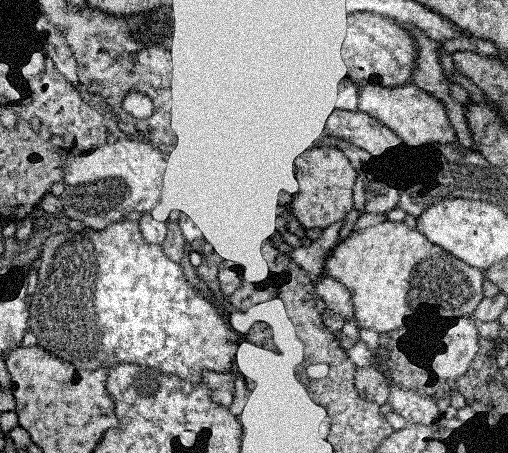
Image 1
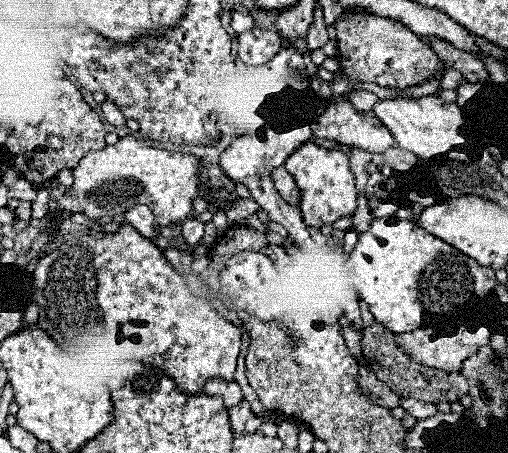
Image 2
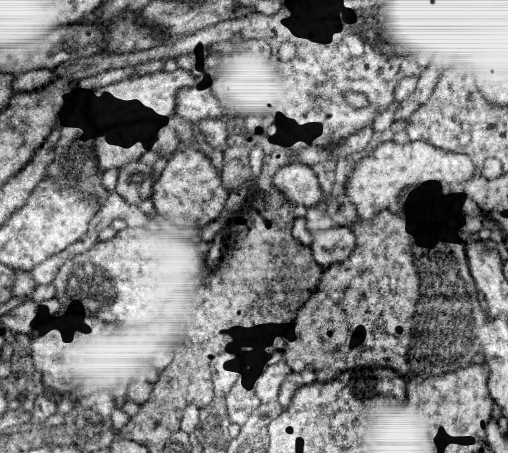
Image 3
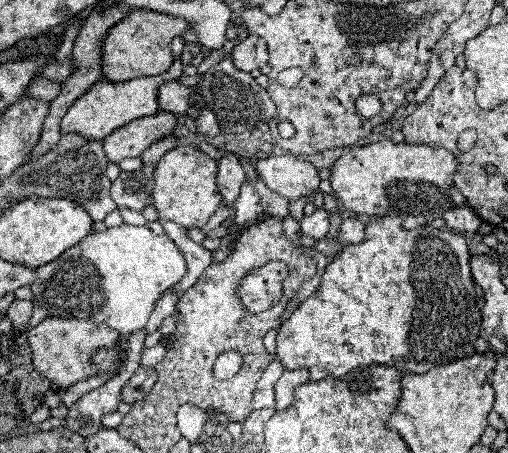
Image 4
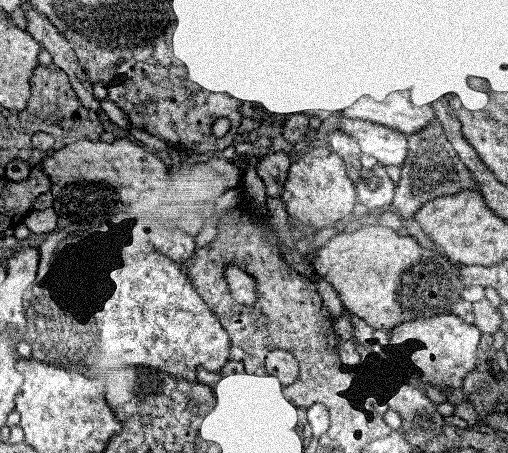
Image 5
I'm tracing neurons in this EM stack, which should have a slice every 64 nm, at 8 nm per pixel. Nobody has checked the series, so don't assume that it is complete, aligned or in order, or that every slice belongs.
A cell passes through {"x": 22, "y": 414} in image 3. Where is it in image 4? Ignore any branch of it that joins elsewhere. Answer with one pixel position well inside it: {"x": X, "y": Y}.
{"x": 1, "y": 425}

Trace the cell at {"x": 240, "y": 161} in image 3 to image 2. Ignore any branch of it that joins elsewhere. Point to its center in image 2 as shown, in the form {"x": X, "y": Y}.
{"x": 286, "y": 184}

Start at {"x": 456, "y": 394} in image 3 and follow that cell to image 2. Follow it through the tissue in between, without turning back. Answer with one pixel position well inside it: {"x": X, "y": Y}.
{"x": 65, "y": 403}

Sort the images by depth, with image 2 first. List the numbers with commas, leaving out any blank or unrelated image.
2, 1, 4, 5, 3

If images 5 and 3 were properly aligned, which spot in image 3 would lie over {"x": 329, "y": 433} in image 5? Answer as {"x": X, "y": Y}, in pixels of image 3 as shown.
{"x": 178, "y": 433}

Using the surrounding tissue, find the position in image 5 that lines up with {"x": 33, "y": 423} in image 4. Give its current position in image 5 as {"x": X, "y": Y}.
{"x": 474, "y": 423}

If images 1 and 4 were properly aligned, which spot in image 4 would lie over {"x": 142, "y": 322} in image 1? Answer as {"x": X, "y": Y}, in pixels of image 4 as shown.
{"x": 365, "y": 322}

